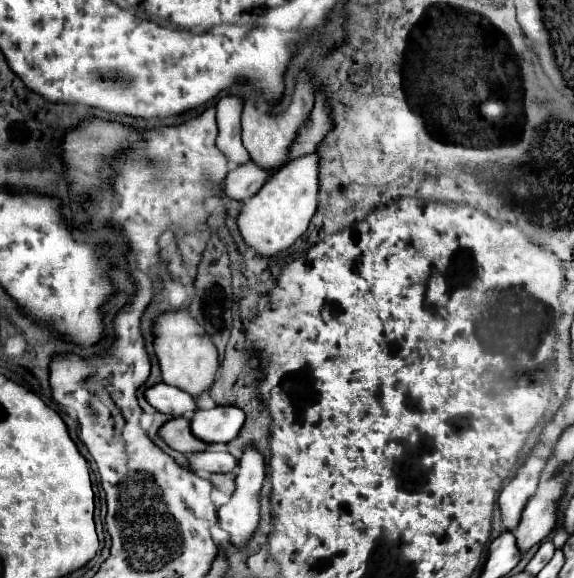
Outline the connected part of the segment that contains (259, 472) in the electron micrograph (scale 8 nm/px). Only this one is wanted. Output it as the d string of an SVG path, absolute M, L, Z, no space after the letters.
M253 447L245 449L243 453L243 459L239 463L239 475L237 475L237 487L235 487L235 493L231 495L231 501L219 509L219 521L221 521L221 527L229 531L231 535L231 543L241 549L245 547L253 533L257 531L257 525L259 525L259 491L261 491L261 485L263 485L263 477L265 477L265 465L263 465L263 457L259 451L255 451Z

